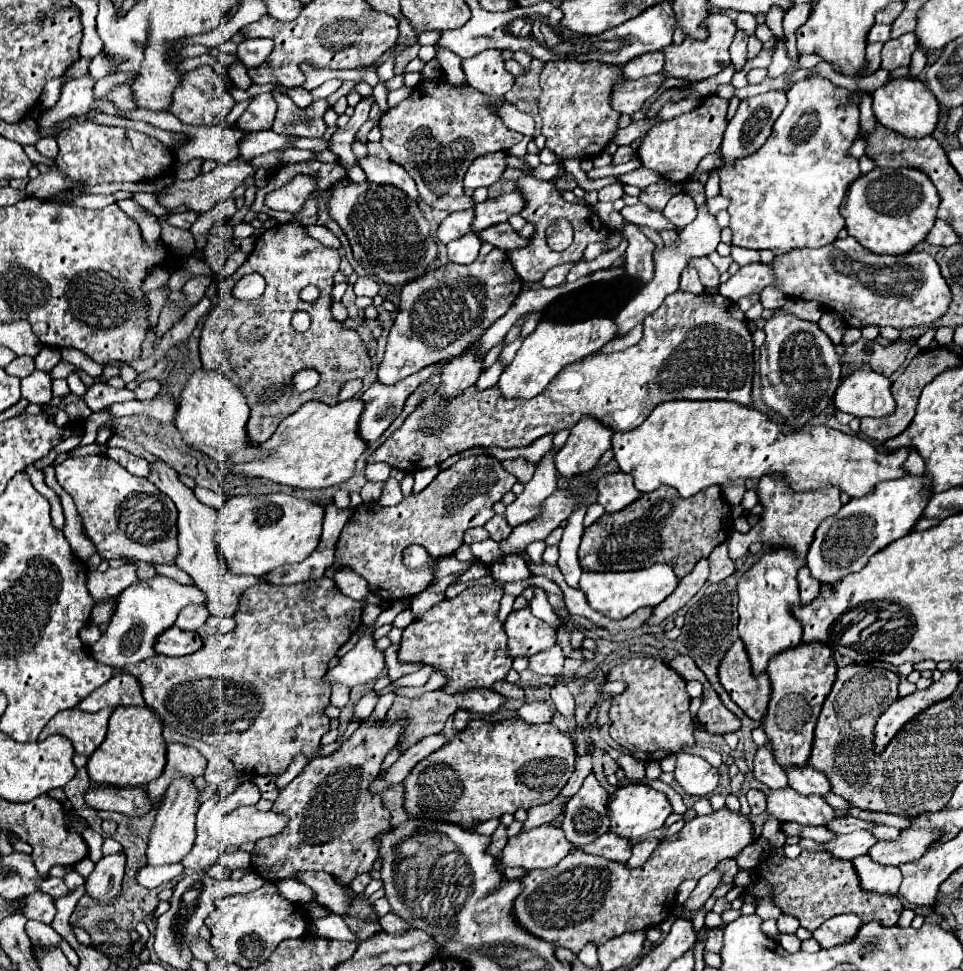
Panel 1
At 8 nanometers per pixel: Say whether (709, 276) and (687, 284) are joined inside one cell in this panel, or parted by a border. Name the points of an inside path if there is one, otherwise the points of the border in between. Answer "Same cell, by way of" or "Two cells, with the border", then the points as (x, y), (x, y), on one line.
Two cells, with the border (688, 265), (692, 265), (692, 267), (695, 267), (698, 270), (700, 281), (704, 288)

